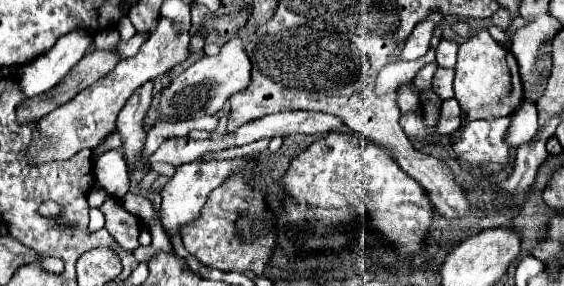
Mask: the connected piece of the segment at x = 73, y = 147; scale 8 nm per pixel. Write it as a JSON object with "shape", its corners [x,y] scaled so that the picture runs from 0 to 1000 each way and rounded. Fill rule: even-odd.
{"shape":[[[284,63],[277,112],[252,154],[241,196],[220,203],[195,259],[149,308],[124,357],[71,420],[71,469],[60,469],[60,510],[53,510],[53,566],[92,566],[96,552],[110,559],[131,545],[145,517],[170,517],[206,448],[206,406],[238,315],[280,266],[291,266],[305,231],[333,203],[333,147],[337,112],[316,112],[301,63]],[[74,476],[82,476],[85,497],[71,497]]]}

